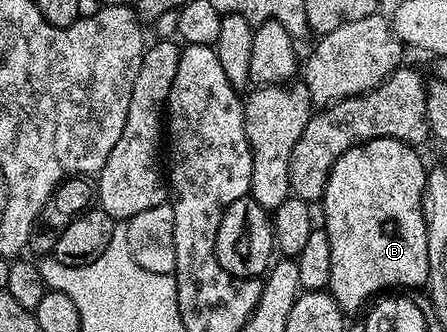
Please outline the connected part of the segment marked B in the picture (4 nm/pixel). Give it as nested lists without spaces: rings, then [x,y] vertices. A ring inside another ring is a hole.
[[[375,138],[363,145],[350,147],[338,158],[334,163],[334,167],[328,173],[328,182],[324,188],[322,198],[322,206],[324,205],[322,228],[328,232],[328,238],[330,239],[330,283],[328,284],[328,289],[332,294],[332,298],[336,300],[337,310],[343,311],[345,309],[348,313],[354,312],[355,309],[361,308],[360,310],[363,310],[373,298],[383,294],[385,291],[416,291],[419,285],[421,288],[428,284],[428,272],[430,271],[430,263],[428,262],[428,225],[424,221],[424,185],[428,181],[428,173],[426,168],[424,169],[423,159],[415,151],[417,150],[411,144],[400,141],[397,138]]]

